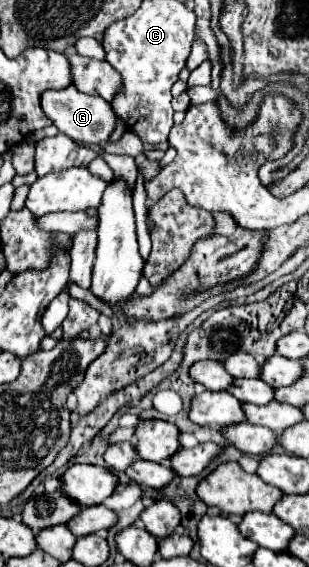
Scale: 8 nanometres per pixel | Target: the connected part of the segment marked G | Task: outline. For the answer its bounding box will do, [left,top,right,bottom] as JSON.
[42,85,118,145]

